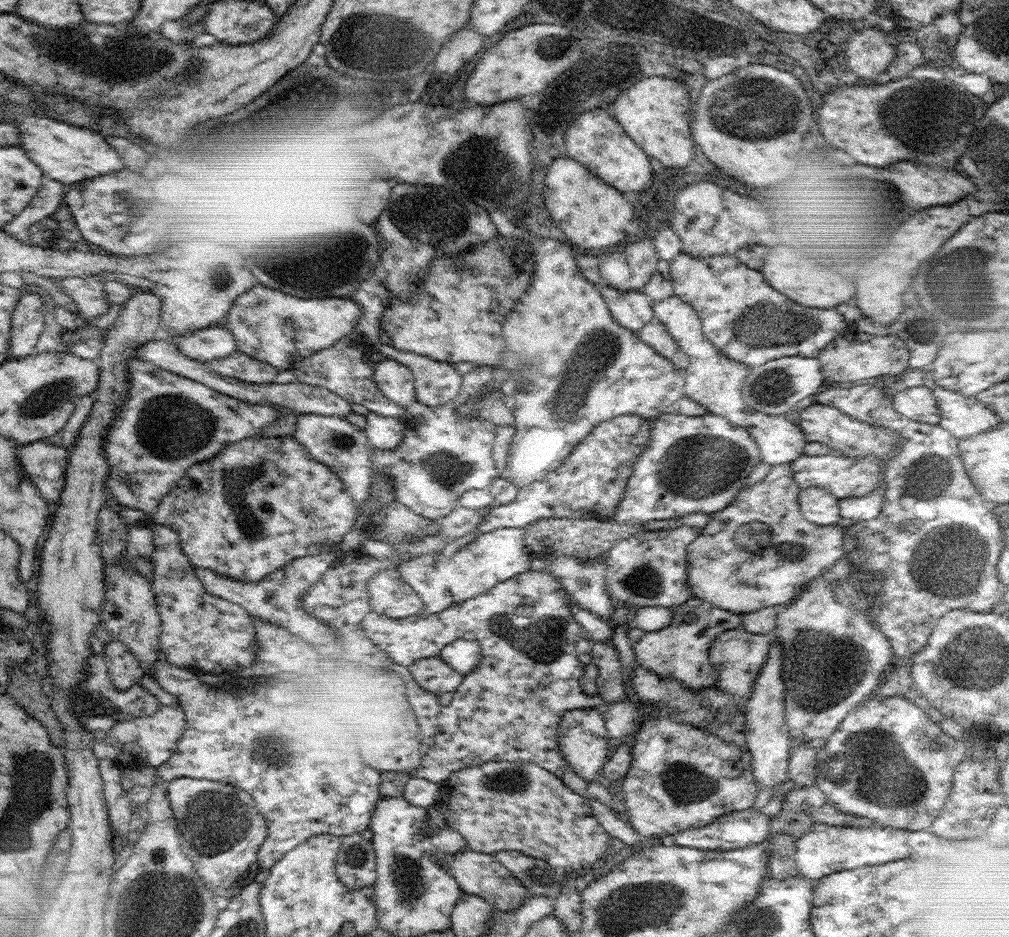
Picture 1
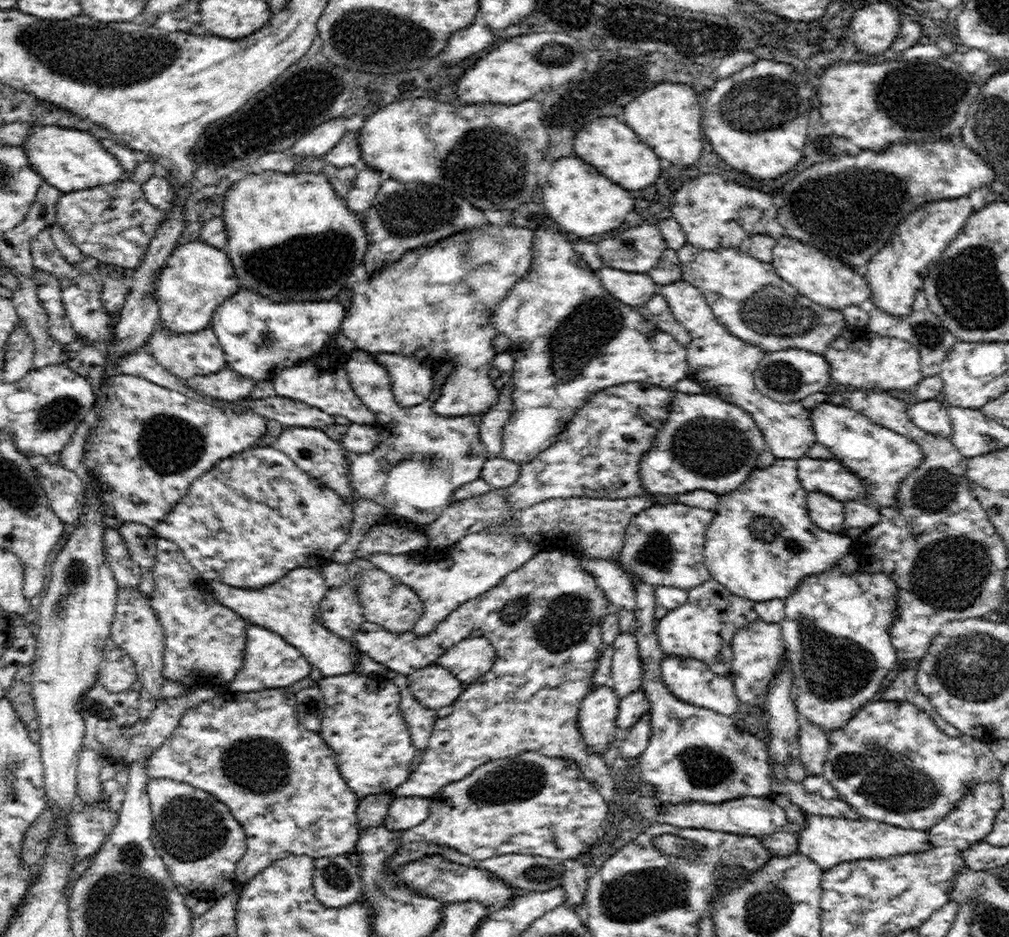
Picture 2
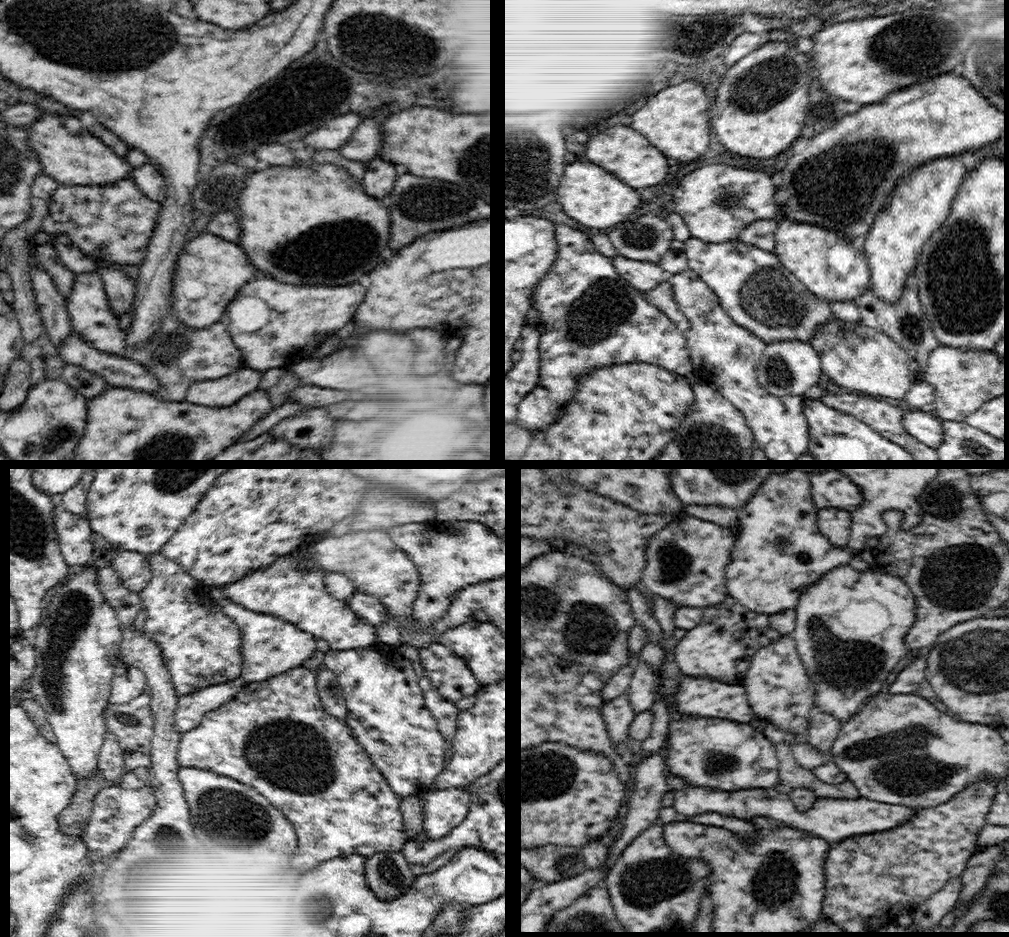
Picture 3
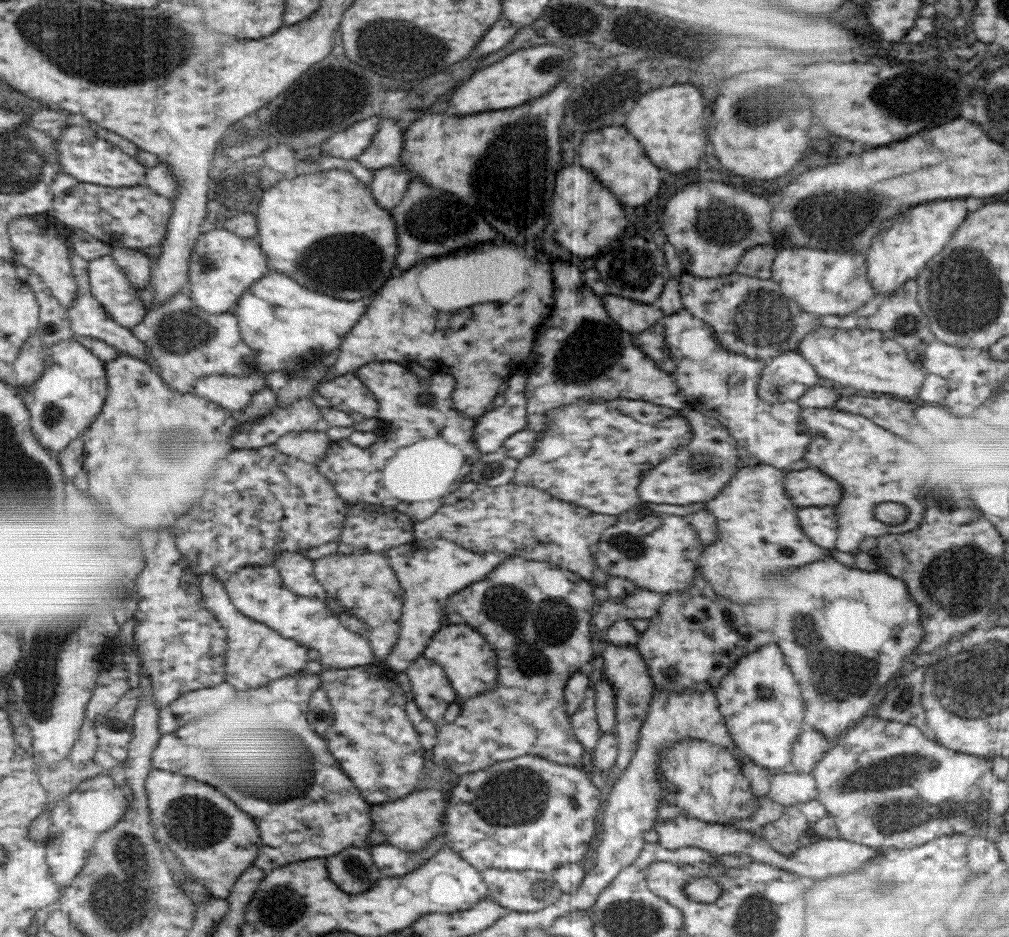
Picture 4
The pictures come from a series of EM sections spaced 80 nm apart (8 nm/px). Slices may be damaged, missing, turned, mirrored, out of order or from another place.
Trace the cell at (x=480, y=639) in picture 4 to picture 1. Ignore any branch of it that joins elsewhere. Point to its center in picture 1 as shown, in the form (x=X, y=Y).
(x=463, y=656)

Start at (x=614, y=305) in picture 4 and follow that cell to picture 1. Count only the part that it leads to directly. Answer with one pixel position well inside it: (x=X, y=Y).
(x=633, y=310)

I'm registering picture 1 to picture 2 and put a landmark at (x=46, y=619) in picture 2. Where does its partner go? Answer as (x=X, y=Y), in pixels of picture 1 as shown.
(x=40, y=613)

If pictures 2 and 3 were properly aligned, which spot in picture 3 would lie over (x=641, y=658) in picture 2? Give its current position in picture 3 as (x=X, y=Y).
(x=659, y=673)

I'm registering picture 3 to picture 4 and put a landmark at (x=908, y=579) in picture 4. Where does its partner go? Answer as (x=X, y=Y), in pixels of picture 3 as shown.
(x=909, y=576)

